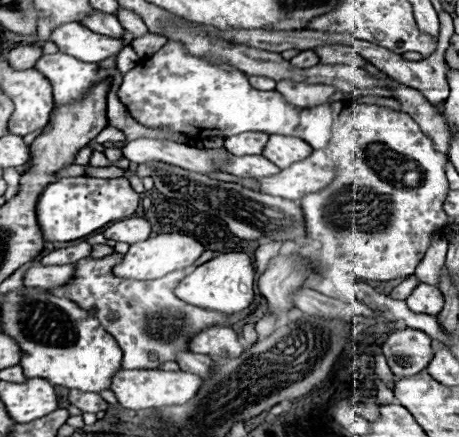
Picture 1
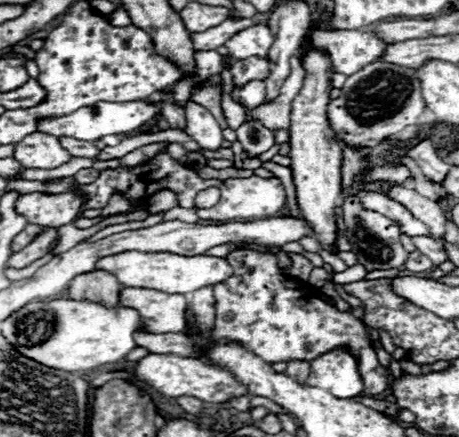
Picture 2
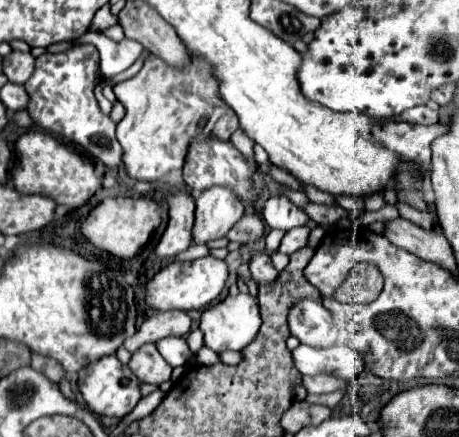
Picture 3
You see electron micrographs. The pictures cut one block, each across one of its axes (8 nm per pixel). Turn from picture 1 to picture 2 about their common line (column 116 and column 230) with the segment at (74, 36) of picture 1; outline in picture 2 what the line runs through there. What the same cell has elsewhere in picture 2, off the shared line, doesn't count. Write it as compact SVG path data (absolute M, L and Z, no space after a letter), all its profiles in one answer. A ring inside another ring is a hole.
M250 26L238 34L234 34L234 38L230 38L230 42L226 42L226 48L230 52L232 58L236 60L244 60L250 56L260 56L264 58L270 50L274 42L272 32L268 30L268 26Z

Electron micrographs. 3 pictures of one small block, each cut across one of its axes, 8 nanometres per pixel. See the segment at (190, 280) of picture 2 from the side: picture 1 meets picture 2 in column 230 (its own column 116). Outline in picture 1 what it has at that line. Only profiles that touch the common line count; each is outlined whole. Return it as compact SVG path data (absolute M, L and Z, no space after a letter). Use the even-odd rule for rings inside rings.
M158 234L144 242L132 244L130 250L124 254L122 264L116 266L114 274L120 278L132 278L132 280L154 280L172 270L194 264L202 256L202 252L204 252L204 246L200 246L200 242L196 242L194 238L188 238L184 234Z

